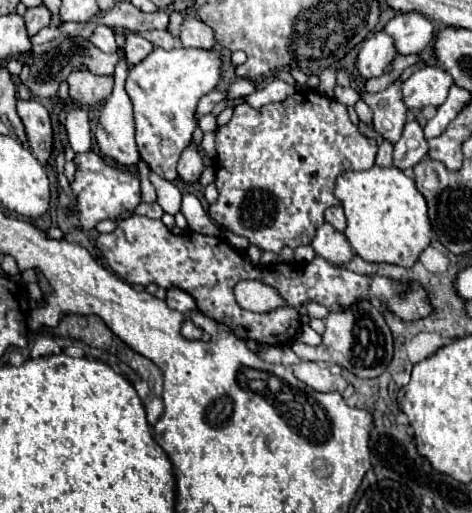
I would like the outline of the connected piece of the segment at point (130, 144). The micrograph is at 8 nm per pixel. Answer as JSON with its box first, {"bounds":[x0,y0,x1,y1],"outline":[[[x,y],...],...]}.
{"bounds":[96,60,138,166],"outline":[[[122,60],[118,66],[116,66],[116,72],[114,72],[114,90],[112,94],[106,98],[102,110],[100,110],[100,120],[98,120],[98,130],[96,130],[96,140],[98,140],[98,146],[100,150],[116,160],[118,164],[124,164],[124,166],[136,166],[138,164],[138,148],[136,148],[136,140],[134,140],[134,116],[132,116],[132,102],[126,94],[126,76],[128,76],[128,66],[126,62]]]}

